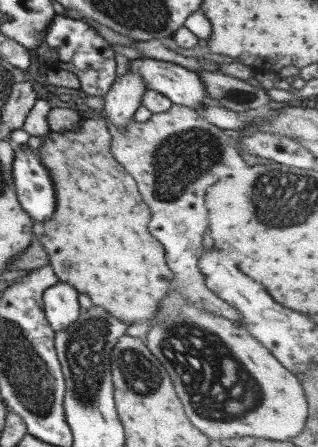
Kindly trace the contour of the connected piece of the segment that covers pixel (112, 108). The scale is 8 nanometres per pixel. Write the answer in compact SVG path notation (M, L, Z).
M132 70L116 78L108 93L103 97L107 121L112 122L118 130L126 132L128 122L133 119L142 105L142 95L146 93L146 90L142 76Z

